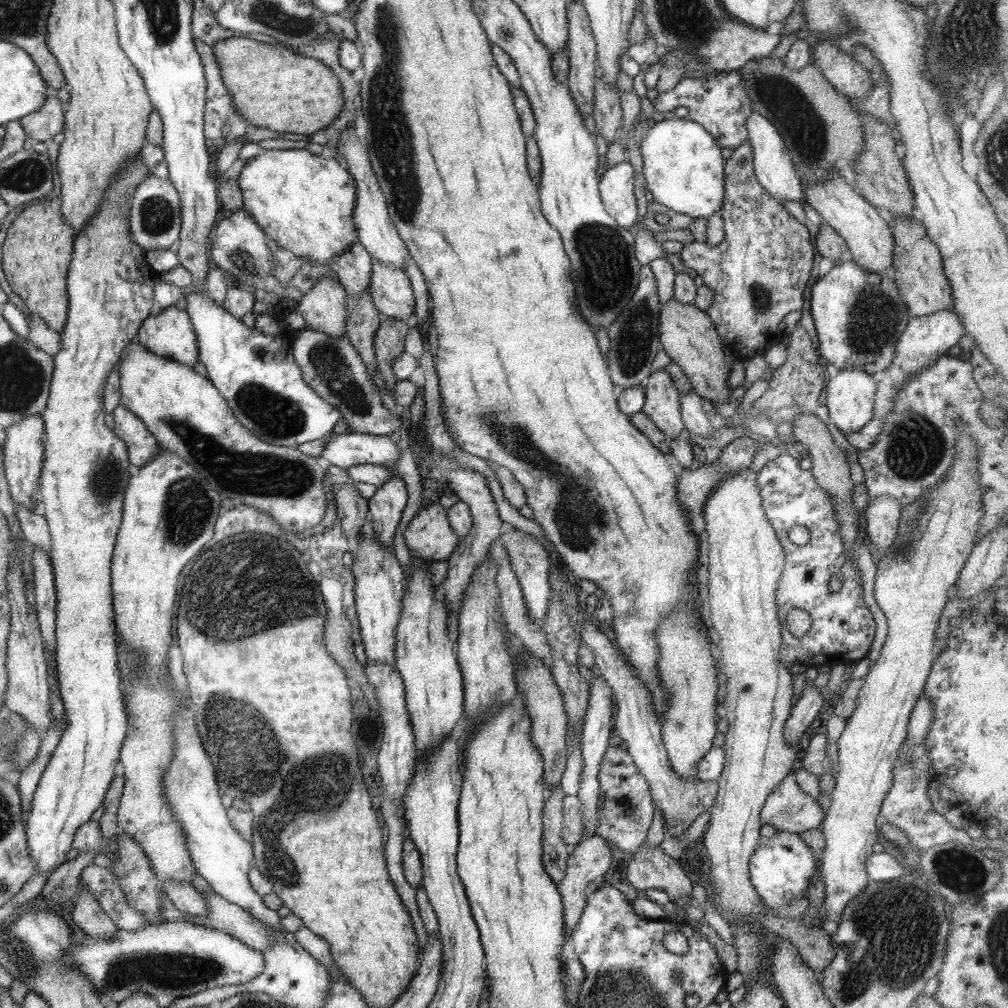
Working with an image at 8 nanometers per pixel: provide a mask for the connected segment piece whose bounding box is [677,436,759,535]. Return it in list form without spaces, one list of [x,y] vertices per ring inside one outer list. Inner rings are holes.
[[[739,437],[724,447],[722,453],[713,462],[696,465],[695,468],[690,470],[685,469],[682,475],[677,476],[679,478],[677,482],[678,500],[685,512],[685,518],[689,518],[690,524],[697,535],[705,530],[703,506],[708,495],[711,495],[712,490],[720,481],[723,481],[726,477],[729,478],[730,475],[735,475],[735,472],[750,467],[758,449],[758,441],[751,437]]]

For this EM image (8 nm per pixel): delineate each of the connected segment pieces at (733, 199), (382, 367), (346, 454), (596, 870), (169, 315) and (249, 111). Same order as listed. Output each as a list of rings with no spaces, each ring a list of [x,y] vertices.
[[[744,141],[735,148],[724,163],[724,198],[720,209],[725,237],[720,244],[690,243],[680,252],[682,262],[695,270],[708,289],[712,290],[712,305],[706,315],[712,320],[724,346],[740,354],[740,360],[750,361],[764,357],[772,346],[788,342],[788,331],[783,326],[784,317],[793,311],[802,310],[811,280],[815,278],[818,256],[810,242],[810,233],[782,204],[772,198],[758,182],[753,169],[753,148]]]
[[[383,318],[382,324],[374,336],[377,368],[380,370],[390,392],[393,392],[394,383],[397,381],[391,364],[405,352],[405,339],[410,326],[409,321]]]
[[[332,432],[327,436],[322,459],[328,464],[347,469],[357,464],[396,466],[400,453],[396,443],[387,435]]]
[[[595,835],[590,838],[584,838],[580,844],[571,850],[564,878],[557,885],[560,895],[562,895],[562,905],[564,905],[565,935],[569,936],[573,932],[572,927],[577,926],[583,909],[586,907],[586,898],[588,896],[586,893],[587,884],[590,884],[592,881],[599,882],[603,879],[610,868],[611,860],[612,851],[608,841],[604,841],[604,839]]]
[[[175,306],[166,308],[160,314],[152,312],[139,329],[138,340],[156,356],[192,368],[200,361],[198,334],[191,324],[191,318],[185,310],[178,310]]]
[[[230,37],[215,42],[213,49],[224,85],[232,96],[237,113],[252,126],[276,132],[309,135],[326,128],[341,113],[345,91],[330,67],[318,59],[304,57],[281,44],[272,45],[245,37]]]

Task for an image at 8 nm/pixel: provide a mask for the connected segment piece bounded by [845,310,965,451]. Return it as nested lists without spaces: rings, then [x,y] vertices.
[[[955,310],[944,312],[936,312],[930,316],[912,317],[904,332],[900,335],[898,343],[896,343],[896,351],[894,352],[894,360],[877,375],[877,391],[875,394],[875,410],[872,421],[866,424],[864,428],[860,428],[858,432],[850,432],[845,434],[848,442],[857,450],[866,450],[870,448],[875,442],[880,432],[882,432],[882,422],[886,420],[889,410],[893,405],[893,398],[895,394],[903,387],[903,384],[917,375],[920,371],[927,369],[936,363],[936,360],[944,355],[947,355],[949,350],[959,344],[960,338],[964,336],[965,328],[960,320],[960,316],[956,314]]]

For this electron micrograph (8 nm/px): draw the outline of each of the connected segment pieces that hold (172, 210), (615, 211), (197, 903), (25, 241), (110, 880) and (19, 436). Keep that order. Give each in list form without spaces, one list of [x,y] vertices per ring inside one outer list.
[[[148,175],[131,198],[131,235],[144,252],[148,250],[168,250],[177,246],[182,234],[182,204],[179,191],[169,178]]]
[[[627,159],[609,167],[601,176],[599,193],[608,214],[622,229],[634,229],[638,220],[638,207],[634,197],[636,172]]]
[[[162,881],[160,887],[164,893],[168,894],[168,898],[177,910],[200,918],[207,918],[206,899],[194,885],[186,881]]]
[[[44,198],[17,215],[3,243],[2,266],[8,284],[28,307],[56,332],[66,326],[68,310],[68,265],[71,261],[75,229],[63,217],[62,200]]]
[[[93,862],[82,869],[79,884],[85,882],[88,891],[99,898],[100,905],[114,923],[122,930],[137,931],[146,926],[145,918],[128,905],[124,891],[110,869]]]
[[[42,414],[40,415],[33,415],[32,417],[26,417],[24,421],[20,421],[16,423],[16,425],[12,425],[10,428],[6,429],[7,432],[7,439],[5,440],[5,443],[2,444],[3,448],[3,456],[4,456],[4,464],[5,464],[5,476],[6,480],[8,481],[9,491],[12,497],[12,500],[15,502],[15,513],[16,513],[16,504],[21,504],[21,506],[25,506],[25,508],[28,508],[30,511],[34,511],[33,508],[35,508],[35,503],[37,502],[37,498],[39,498],[39,478],[40,478],[40,470],[43,470],[43,464],[42,464],[42,452],[44,452],[44,448],[42,448],[42,436],[45,435],[44,426],[42,426]]]

